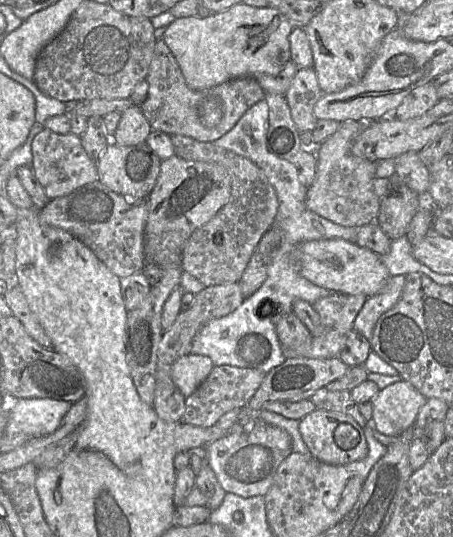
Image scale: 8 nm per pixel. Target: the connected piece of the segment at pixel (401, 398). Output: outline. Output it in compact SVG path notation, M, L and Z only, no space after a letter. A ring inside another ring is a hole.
M405 380L379 390L372 418L376 429L387 436L399 436L414 426L420 408L427 398Z

